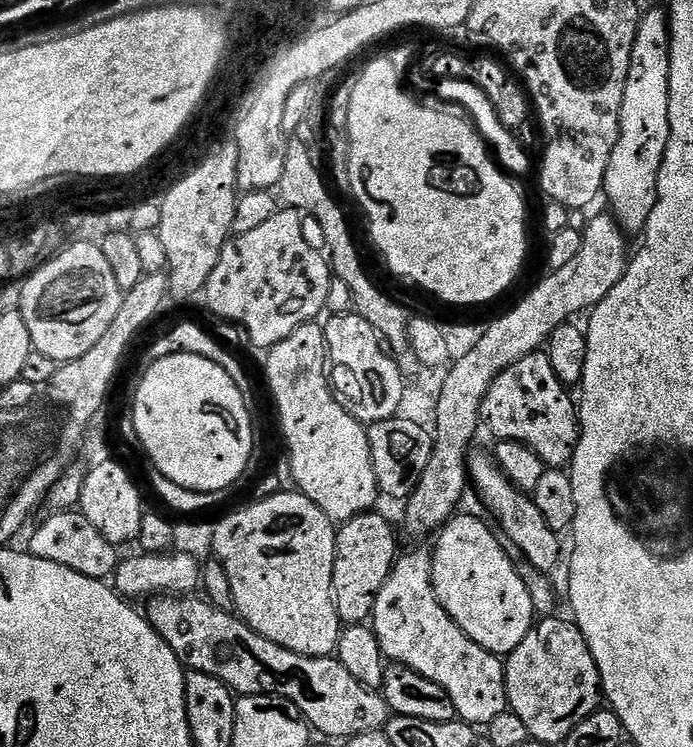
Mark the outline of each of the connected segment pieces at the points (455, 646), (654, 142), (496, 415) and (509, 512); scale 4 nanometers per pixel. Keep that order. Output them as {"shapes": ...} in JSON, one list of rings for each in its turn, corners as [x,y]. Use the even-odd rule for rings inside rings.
{"shapes":[[[[416,548],[397,559],[396,565],[382,586],[378,598],[374,602],[374,610],[370,617],[370,627],[375,630],[378,642],[382,646],[385,661],[401,664],[422,678],[430,678],[434,686],[442,686],[446,694],[450,694],[450,702],[454,702],[457,717],[465,724],[486,726],[498,718],[498,714],[509,711],[506,694],[506,678],[504,677],[505,661],[492,652],[487,652],[478,642],[474,642],[446,614],[446,610],[438,602],[438,594],[432,585],[432,555],[427,548]]],[[[663,7],[652,8],[643,13],[638,26],[638,34],[634,38],[634,50],[630,54],[630,74],[626,74],[626,94],[622,94],[622,114],[620,115],[620,137],[614,146],[614,154],[610,154],[610,166],[606,166],[606,178],[604,179],[603,195],[608,196],[608,204],[611,215],[615,216],[620,221],[625,233],[636,234],[643,233],[644,228],[648,224],[650,214],[654,210],[654,202],[656,201],[656,187],[658,186],[658,170],[662,166],[662,158],[666,154],[666,146],[670,138],[670,42],[672,34],[668,30],[668,13]]],[[[547,351],[532,352],[514,362],[494,378],[480,407],[481,421],[490,428],[497,441],[522,442],[545,466],[567,469],[572,463],[580,437],[580,414],[577,401],[554,374]]],[[[473,455],[468,461],[468,475],[471,487],[480,496],[483,507],[488,507],[492,511],[493,518],[500,523],[499,531],[503,533],[506,540],[508,535],[507,543],[513,549],[516,547],[523,559],[534,562],[538,570],[551,573],[552,567],[560,560],[561,537],[550,526],[546,526],[546,518],[542,518],[542,513],[539,512],[531,495],[520,488],[515,488],[491,455]]]]}

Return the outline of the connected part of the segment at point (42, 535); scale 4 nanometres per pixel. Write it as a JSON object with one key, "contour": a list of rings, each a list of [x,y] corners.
{"contour":[[[56,510],[48,516],[32,532],[26,544],[27,551],[46,562],[58,562],[58,566],[66,566],[66,570],[74,570],[86,578],[107,581],[115,577],[116,567],[120,565],[122,556],[118,554],[117,545],[111,544],[94,527],[94,522],[86,518],[79,510]]]}

